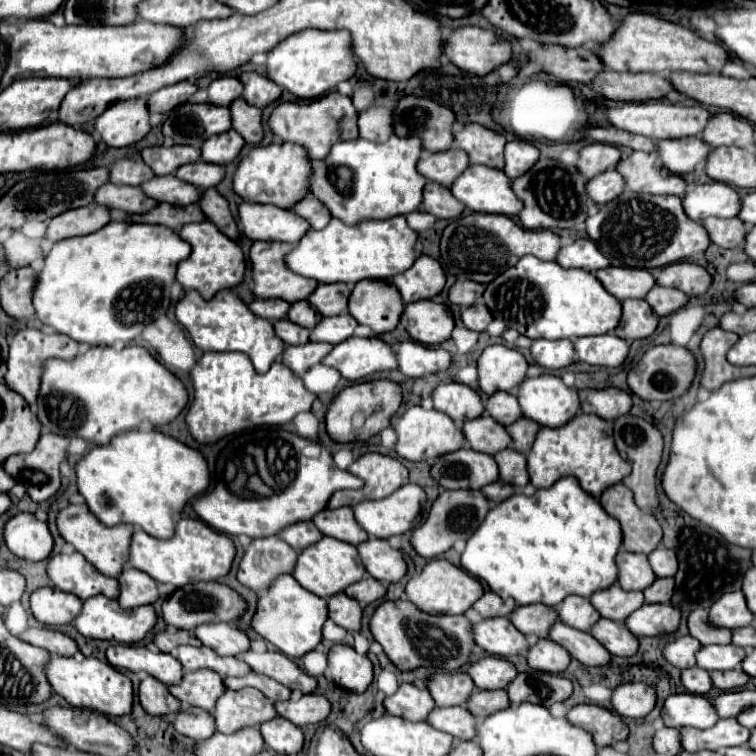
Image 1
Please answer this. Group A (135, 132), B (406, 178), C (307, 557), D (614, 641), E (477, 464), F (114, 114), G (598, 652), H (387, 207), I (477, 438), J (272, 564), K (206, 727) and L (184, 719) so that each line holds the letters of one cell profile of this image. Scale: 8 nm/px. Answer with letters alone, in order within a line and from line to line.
A F
B H
C
D
E
G
I
J
K L

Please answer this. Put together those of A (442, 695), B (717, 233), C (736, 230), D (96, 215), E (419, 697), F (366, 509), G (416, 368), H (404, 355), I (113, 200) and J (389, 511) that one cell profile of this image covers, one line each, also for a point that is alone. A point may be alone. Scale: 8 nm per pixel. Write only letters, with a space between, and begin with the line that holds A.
A
B C
D
E
F J
G H
I

